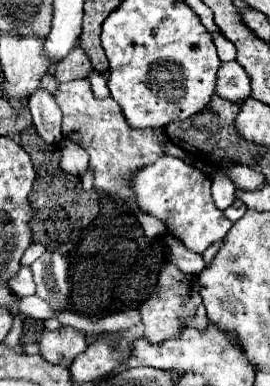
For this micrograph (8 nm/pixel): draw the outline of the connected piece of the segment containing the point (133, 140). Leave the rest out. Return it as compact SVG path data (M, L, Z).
M71 80L59 84L55 90L55 100L63 112L63 136L79 144L89 154L89 168L95 174L95 190L101 190L109 196L125 200L131 208L137 208L135 192L131 190L131 174L137 168L149 166L151 162L165 156L165 144L169 142L163 128L135 130L127 126L123 110L117 102L109 98L95 98L89 80Z

